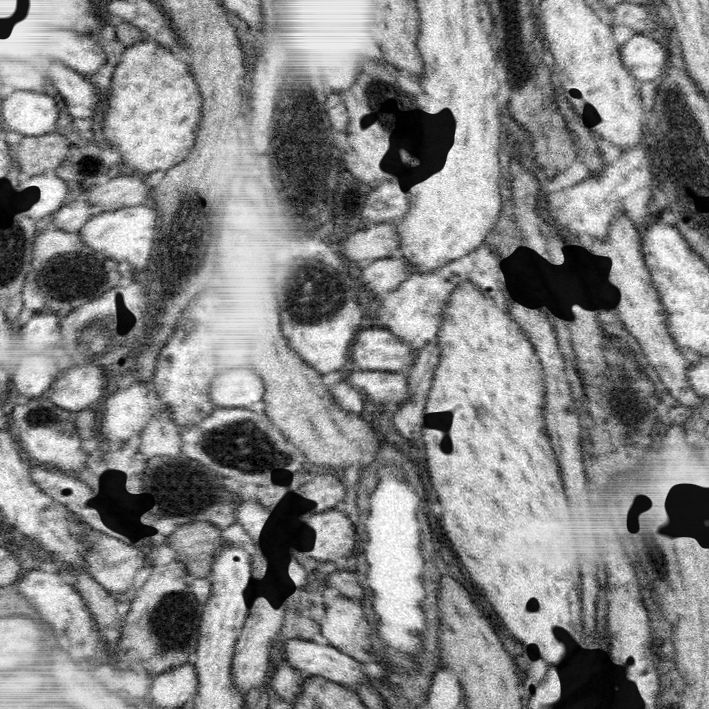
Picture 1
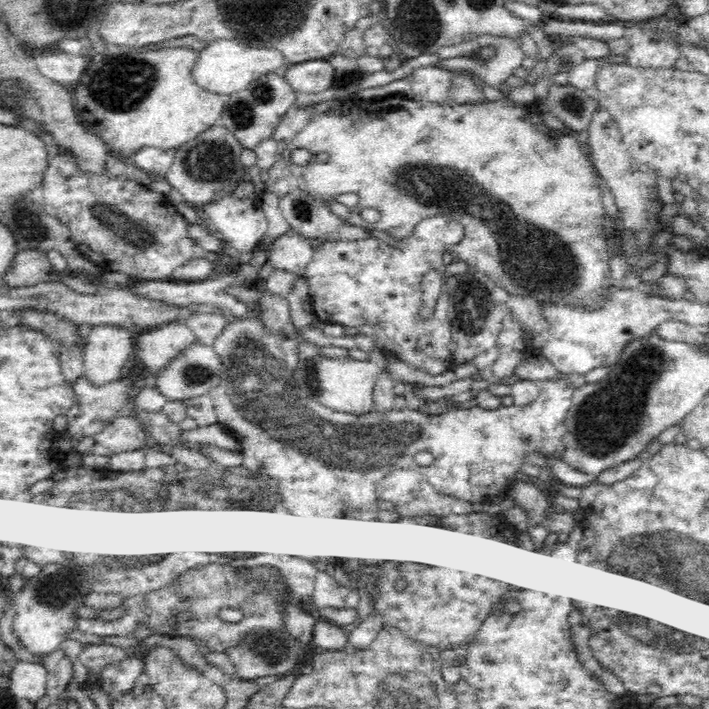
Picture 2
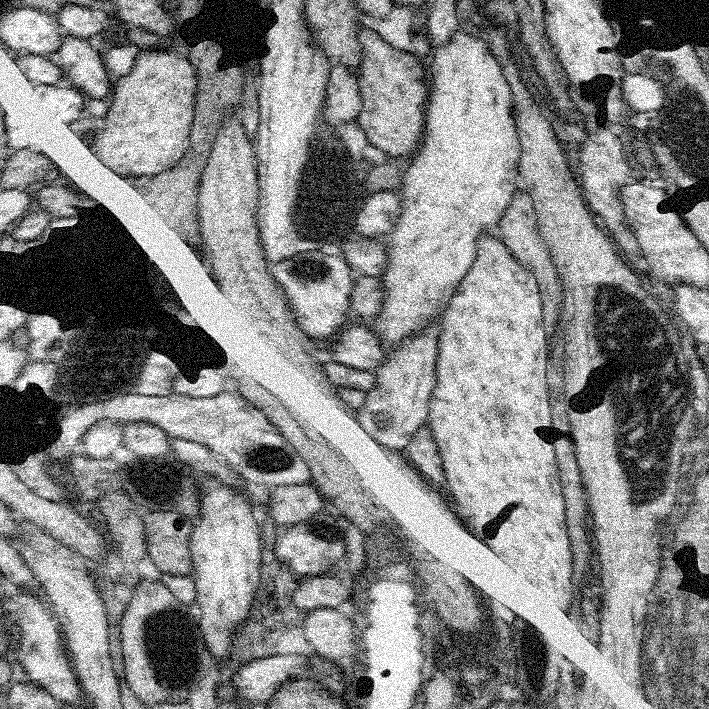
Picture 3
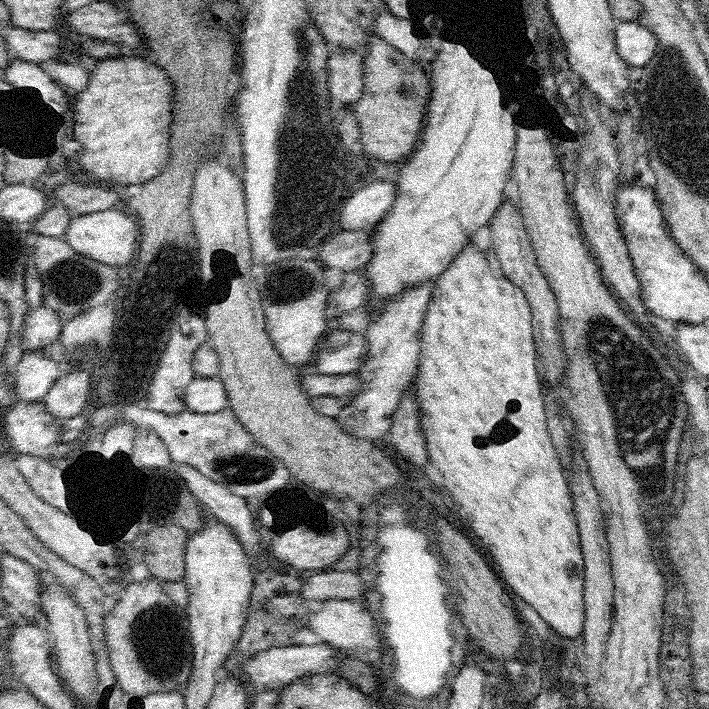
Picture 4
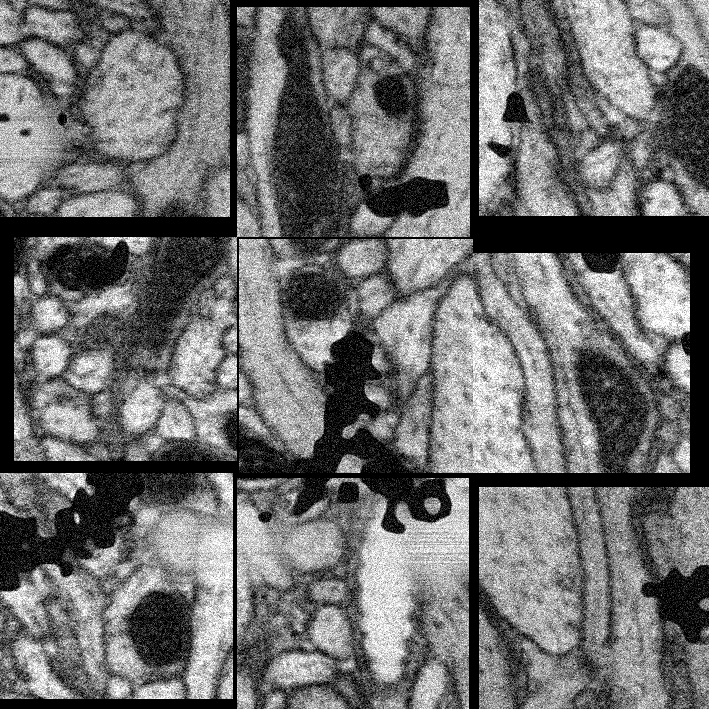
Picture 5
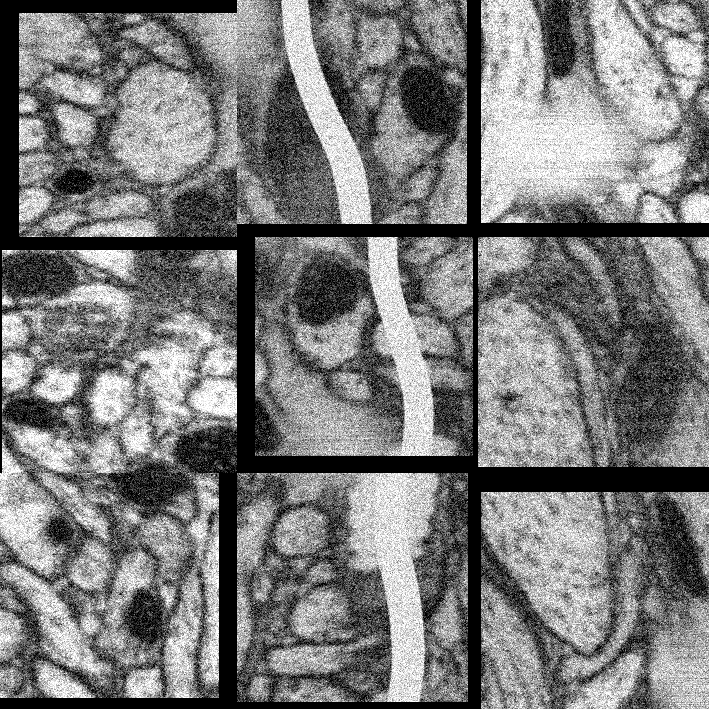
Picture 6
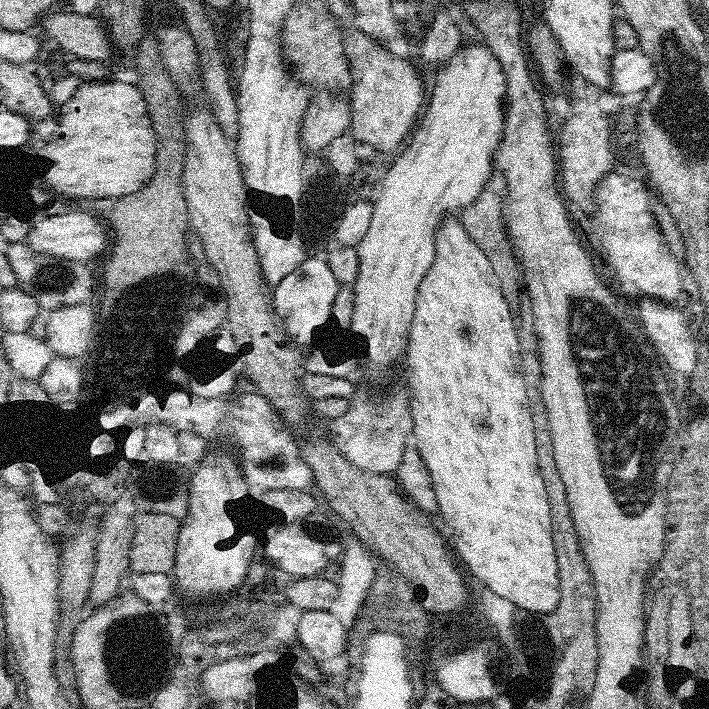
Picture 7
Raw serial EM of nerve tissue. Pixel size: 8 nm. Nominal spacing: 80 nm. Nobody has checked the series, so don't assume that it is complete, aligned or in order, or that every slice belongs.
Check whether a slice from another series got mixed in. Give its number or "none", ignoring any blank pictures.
2

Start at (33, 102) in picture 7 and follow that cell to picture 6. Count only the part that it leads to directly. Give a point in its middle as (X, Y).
(78, 127)

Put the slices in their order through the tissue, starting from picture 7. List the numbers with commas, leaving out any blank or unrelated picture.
7, 3, 4, 5, 1, 6

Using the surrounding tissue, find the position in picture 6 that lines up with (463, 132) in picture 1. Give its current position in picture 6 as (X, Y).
(506, 113)

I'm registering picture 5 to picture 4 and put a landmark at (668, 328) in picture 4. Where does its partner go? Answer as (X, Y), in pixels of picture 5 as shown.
(649, 337)

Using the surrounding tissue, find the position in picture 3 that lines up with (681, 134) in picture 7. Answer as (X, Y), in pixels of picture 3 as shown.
(688, 148)

